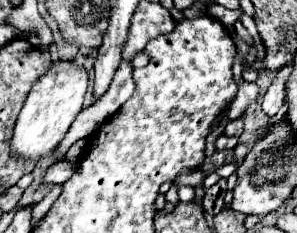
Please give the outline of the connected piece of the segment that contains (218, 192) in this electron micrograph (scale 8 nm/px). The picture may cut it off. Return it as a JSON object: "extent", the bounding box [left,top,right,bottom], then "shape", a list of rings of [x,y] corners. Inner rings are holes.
{"extent":[204,178,226,214],"shape":[[[222,178],[216,186],[208,188],[204,194],[204,210],[210,214],[216,214],[220,208],[224,208],[224,194],[226,194],[226,180]]]}

